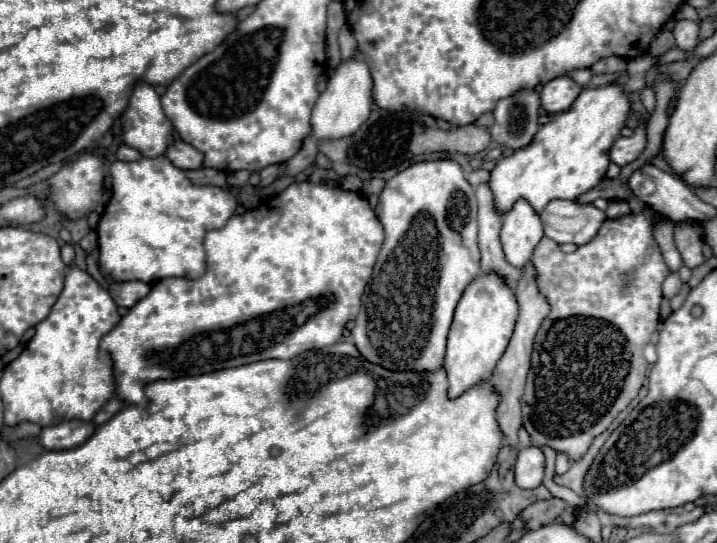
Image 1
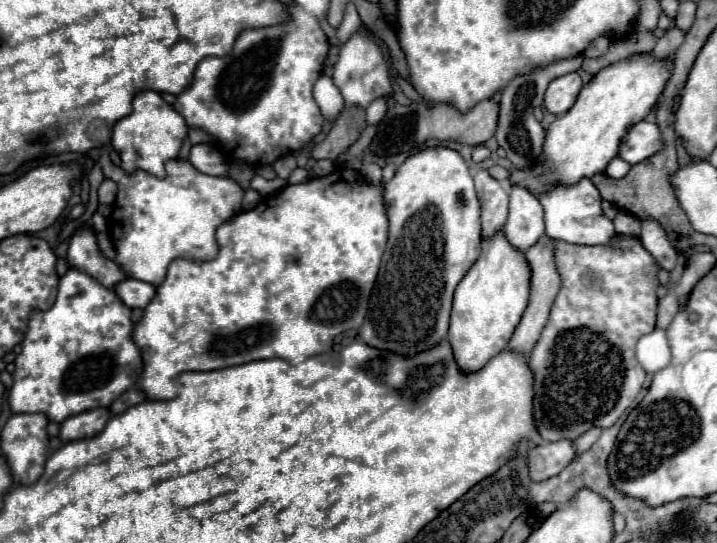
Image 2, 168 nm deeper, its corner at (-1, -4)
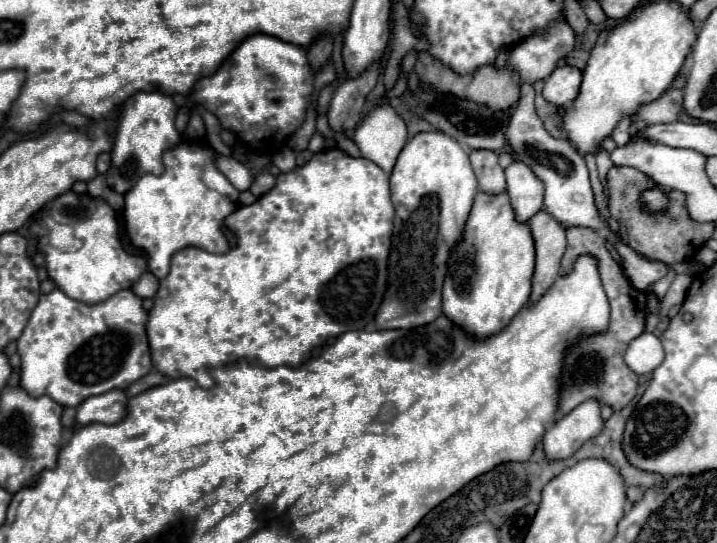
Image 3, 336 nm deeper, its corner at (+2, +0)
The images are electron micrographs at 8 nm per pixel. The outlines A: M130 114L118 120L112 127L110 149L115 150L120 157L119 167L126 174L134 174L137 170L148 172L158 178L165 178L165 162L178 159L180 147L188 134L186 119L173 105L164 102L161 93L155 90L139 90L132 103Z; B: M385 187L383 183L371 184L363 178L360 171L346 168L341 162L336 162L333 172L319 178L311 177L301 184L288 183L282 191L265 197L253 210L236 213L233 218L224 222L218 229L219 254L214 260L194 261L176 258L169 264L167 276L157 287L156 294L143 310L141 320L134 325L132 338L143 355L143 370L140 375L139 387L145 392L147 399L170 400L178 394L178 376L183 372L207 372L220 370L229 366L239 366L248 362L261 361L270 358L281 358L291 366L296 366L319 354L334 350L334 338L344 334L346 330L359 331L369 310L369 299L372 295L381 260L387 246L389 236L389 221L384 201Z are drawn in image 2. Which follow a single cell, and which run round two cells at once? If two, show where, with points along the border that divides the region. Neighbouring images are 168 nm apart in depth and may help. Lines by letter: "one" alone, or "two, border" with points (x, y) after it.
A: one
B: one

